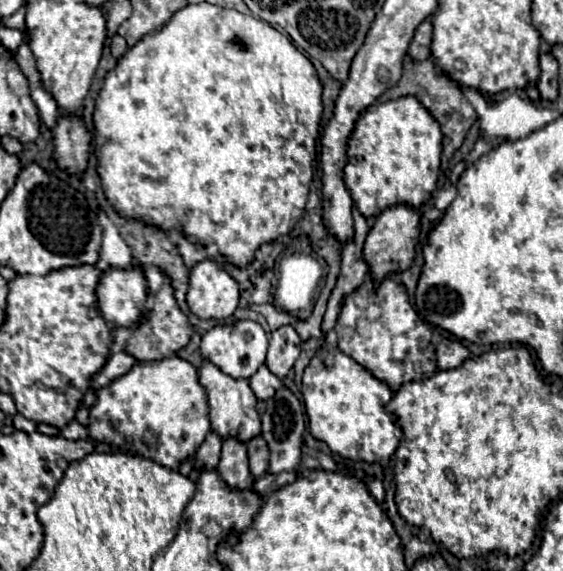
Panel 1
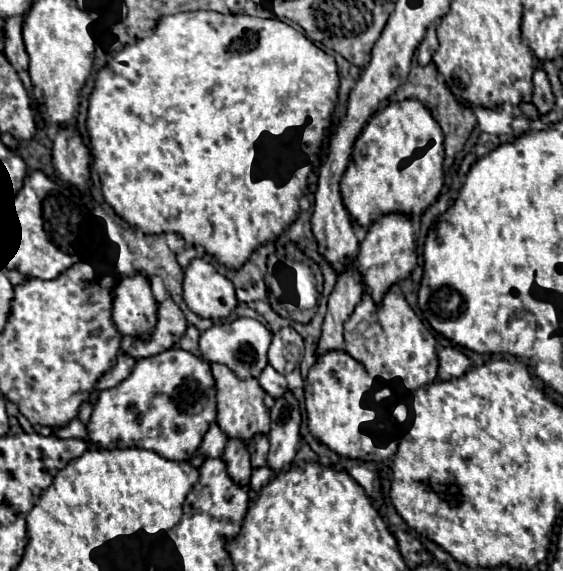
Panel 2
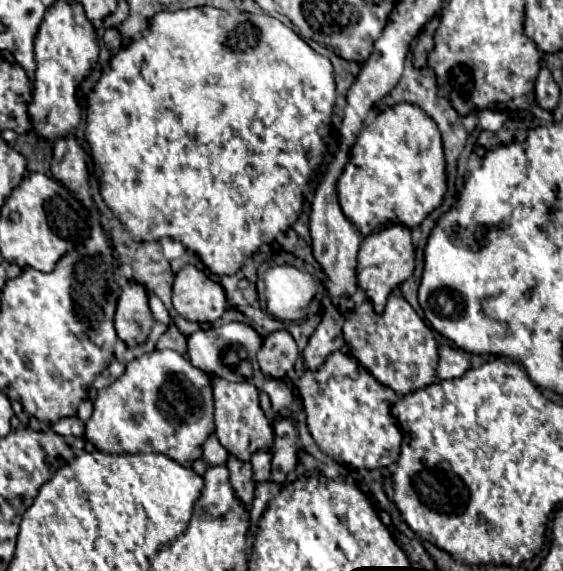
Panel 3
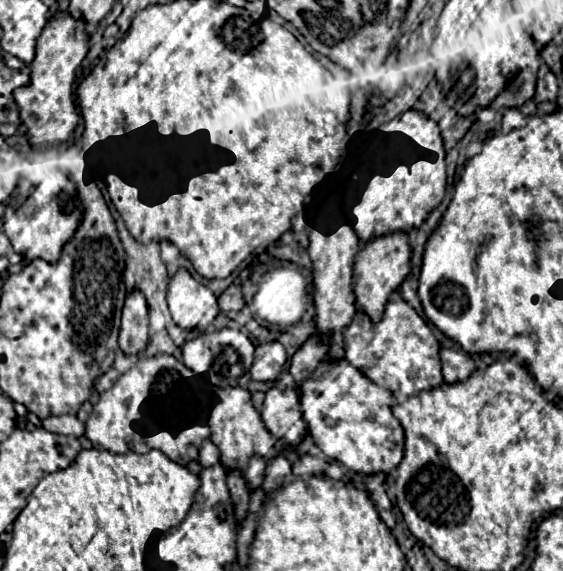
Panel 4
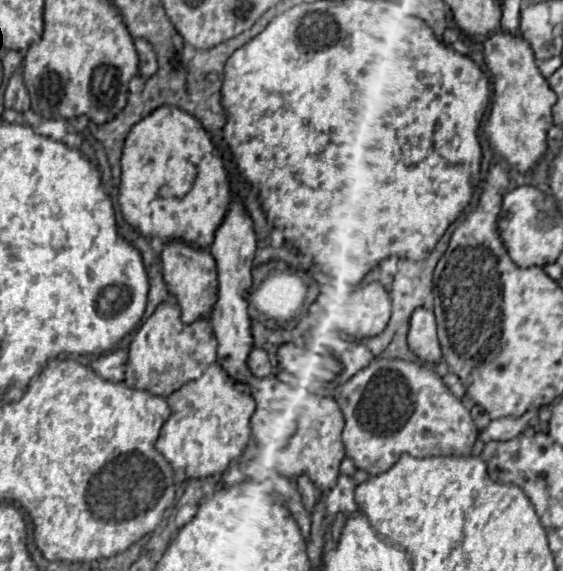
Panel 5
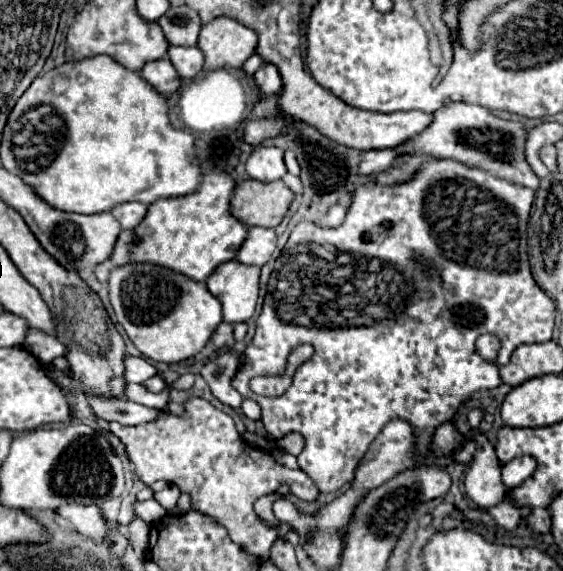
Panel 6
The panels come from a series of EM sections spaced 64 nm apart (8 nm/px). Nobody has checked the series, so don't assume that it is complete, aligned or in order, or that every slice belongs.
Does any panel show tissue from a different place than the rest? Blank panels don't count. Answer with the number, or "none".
6

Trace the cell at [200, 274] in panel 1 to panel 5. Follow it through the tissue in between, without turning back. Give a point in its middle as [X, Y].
[364, 314]

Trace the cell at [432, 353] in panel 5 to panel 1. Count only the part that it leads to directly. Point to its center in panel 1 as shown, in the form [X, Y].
[122, 298]

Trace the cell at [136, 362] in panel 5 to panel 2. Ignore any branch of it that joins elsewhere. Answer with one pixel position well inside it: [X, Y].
[390, 340]

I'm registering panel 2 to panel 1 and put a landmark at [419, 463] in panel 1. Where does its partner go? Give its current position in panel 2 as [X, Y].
[421, 464]

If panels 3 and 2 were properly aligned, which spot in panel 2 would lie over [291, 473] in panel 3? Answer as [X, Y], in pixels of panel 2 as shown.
[285, 466]

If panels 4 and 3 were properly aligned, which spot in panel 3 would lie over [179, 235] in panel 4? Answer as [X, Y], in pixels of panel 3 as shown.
[183, 240]

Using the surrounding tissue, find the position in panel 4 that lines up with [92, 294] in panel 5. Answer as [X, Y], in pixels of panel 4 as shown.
[474, 290]

